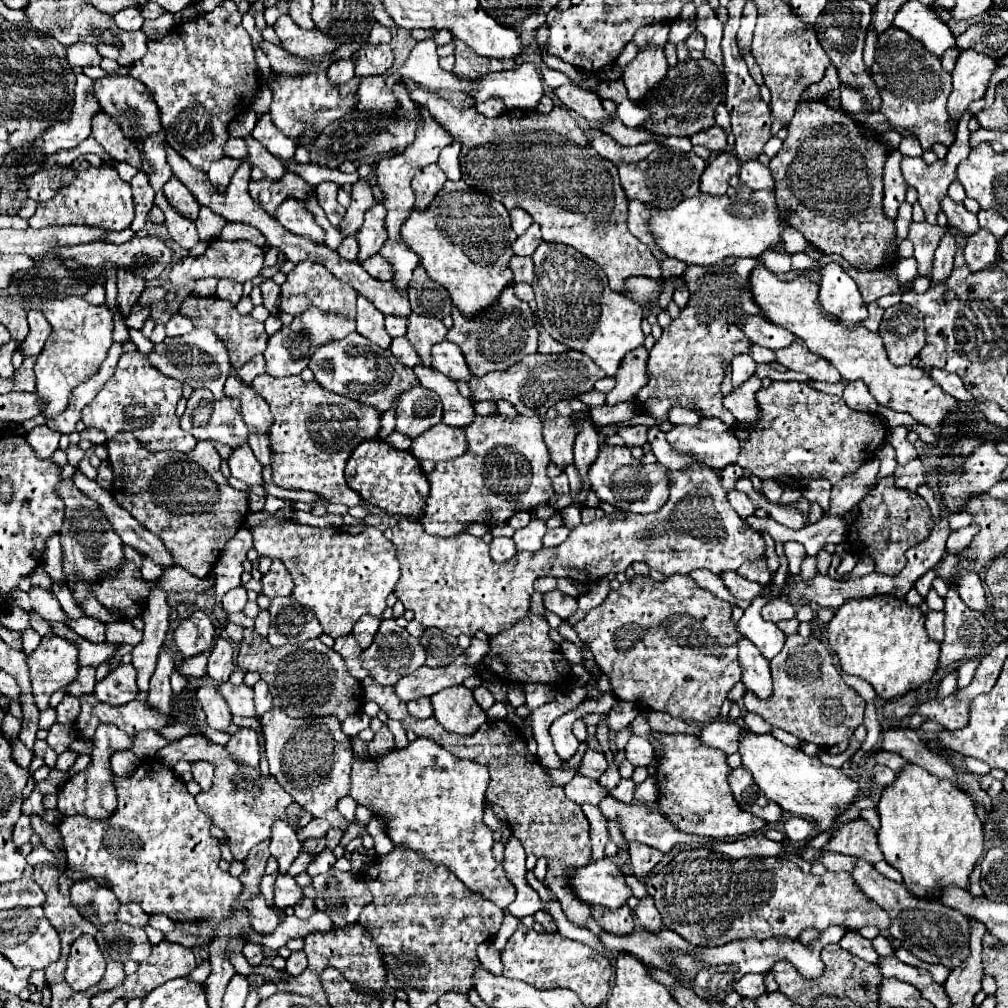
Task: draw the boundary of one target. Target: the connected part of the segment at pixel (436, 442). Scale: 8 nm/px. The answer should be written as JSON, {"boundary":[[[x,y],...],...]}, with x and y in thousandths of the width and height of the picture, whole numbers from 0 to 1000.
{"boundary":[[[436,419],[428,423],[428,427],[420,429],[420,433],[410,435],[406,448],[414,456],[438,458],[438,456],[455,454],[455,450],[459,450],[461,444],[463,444],[463,438],[459,435],[459,427],[451,423],[443,423],[441,419]]]}

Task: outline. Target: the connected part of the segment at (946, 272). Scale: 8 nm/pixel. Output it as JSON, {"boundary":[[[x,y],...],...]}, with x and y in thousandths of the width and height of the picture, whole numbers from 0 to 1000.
{"boundary":[[[941,224],[941,232],[936,236],[932,246],[928,248],[928,258],[924,266],[924,282],[936,282],[945,270],[945,254],[949,250],[947,246],[947,226]]]}

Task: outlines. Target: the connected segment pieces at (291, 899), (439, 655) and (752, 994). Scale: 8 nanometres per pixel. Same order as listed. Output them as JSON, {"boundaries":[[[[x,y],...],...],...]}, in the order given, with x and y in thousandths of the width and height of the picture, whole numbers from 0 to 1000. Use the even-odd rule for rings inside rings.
{"boundaries":[[[[275,869],[273,873],[273,899],[275,901],[289,901],[295,899],[303,891],[301,881],[289,869]]],[[[422,623],[420,631],[416,633],[416,639],[424,647],[424,661],[441,661],[447,659],[459,645],[453,639],[453,633],[441,629],[436,623]]],[[[741,966],[737,972],[733,972],[729,976],[729,982],[737,988],[737,990],[751,990],[753,986],[759,984],[759,968],[757,966]]]]}

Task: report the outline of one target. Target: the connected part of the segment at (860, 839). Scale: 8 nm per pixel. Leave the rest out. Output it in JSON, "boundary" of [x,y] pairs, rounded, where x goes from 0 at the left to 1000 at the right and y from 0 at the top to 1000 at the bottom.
{"boundary":[[[856,812],[838,815],[824,829],[824,833],[818,837],[818,841],[832,845],[832,847],[856,851],[862,857],[876,853],[876,847],[872,847],[872,841],[870,841],[870,827],[868,827],[866,819]]]}

